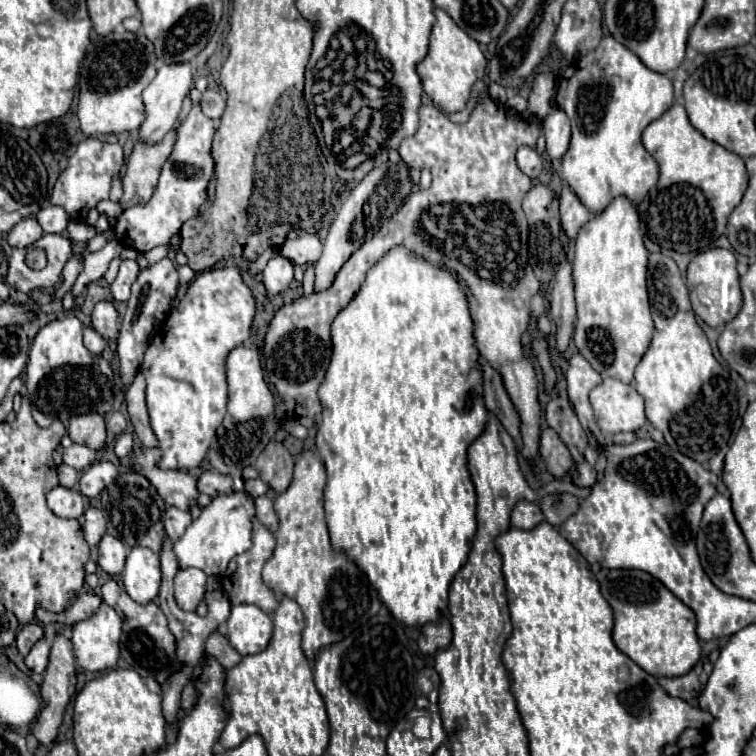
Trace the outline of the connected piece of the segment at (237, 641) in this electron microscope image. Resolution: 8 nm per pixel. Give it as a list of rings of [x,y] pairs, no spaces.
[[[235,605],[227,619],[227,637],[241,655],[261,653],[273,637],[273,621],[255,605]]]

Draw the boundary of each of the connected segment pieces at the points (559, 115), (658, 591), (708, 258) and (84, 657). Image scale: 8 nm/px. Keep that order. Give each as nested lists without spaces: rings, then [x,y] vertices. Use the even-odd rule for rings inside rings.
[[[553,109],[543,119],[543,133],[545,133],[545,139],[547,139],[549,157],[561,159],[565,149],[569,147],[569,137],[571,137],[569,119],[567,119],[563,109]]]
[[[611,569],[601,583],[601,595],[613,609],[613,643],[641,669],[655,677],[679,677],[699,661],[701,647],[695,635],[695,613],[661,581],[645,571]]]
[[[709,248],[699,251],[695,259],[689,263],[687,269],[687,287],[691,293],[693,311],[711,327],[723,327],[729,323],[741,309],[741,289],[739,289],[739,275],[737,275],[737,259],[731,251],[724,248]],[[697,283],[701,283],[703,293],[701,299],[697,295]]]
[[[101,603],[101,609],[85,621],[75,623],[73,627],[73,653],[77,663],[87,669],[87,671],[105,671],[105,669],[113,669],[117,665],[119,659],[119,637],[121,637],[121,617],[107,605]]]

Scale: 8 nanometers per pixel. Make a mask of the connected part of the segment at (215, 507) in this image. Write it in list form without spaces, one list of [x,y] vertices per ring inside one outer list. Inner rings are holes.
[[[233,491],[229,495],[215,495],[201,515],[189,525],[185,537],[173,545],[179,567],[197,567],[207,575],[225,573],[229,561],[251,547],[255,499],[247,491]]]

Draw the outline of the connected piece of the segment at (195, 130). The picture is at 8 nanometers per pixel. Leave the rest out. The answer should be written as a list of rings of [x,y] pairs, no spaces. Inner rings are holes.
[[[193,105],[187,119],[177,129],[177,141],[171,157],[161,169],[159,183],[151,195],[151,199],[143,205],[135,205],[125,209],[115,223],[115,237],[125,247],[135,247],[145,253],[157,245],[169,245],[171,237],[179,233],[181,225],[195,217],[199,207],[207,201],[207,185],[213,175],[213,159],[211,159],[211,141],[215,135],[217,123],[201,113],[199,105]]]

